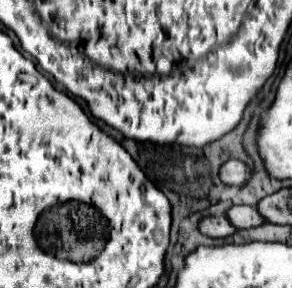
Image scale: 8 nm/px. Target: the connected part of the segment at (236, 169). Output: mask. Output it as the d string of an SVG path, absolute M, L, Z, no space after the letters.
M230 159L226 161L220 171L218 171L218 177L224 185L242 185L246 181L244 177L244 169L246 165L242 161L236 161L236 159Z

